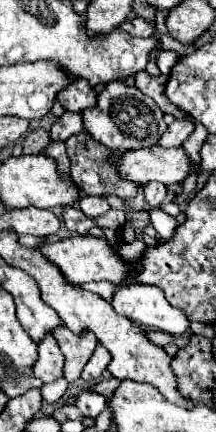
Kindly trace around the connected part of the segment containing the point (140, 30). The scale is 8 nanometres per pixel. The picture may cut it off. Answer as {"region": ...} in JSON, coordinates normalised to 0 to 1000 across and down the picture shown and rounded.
{"region":[[[653,39],[579,49],[560,58],[560,67],[625,81],[625,86],[699,86],[718,76],[718,58],[699,49],[681,49],[681,44],[653,44]]]}

